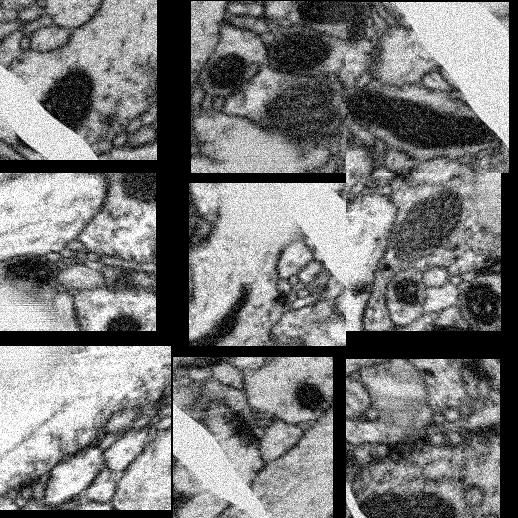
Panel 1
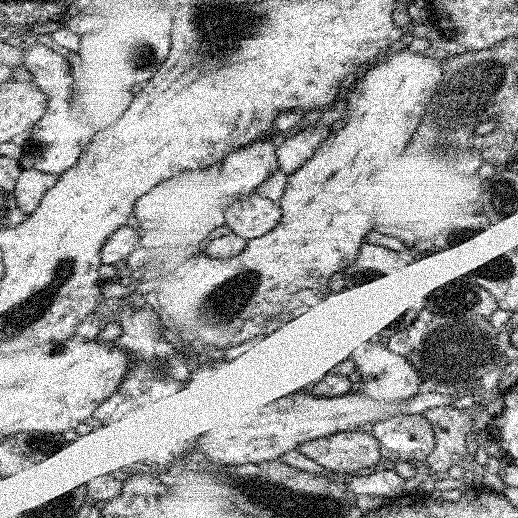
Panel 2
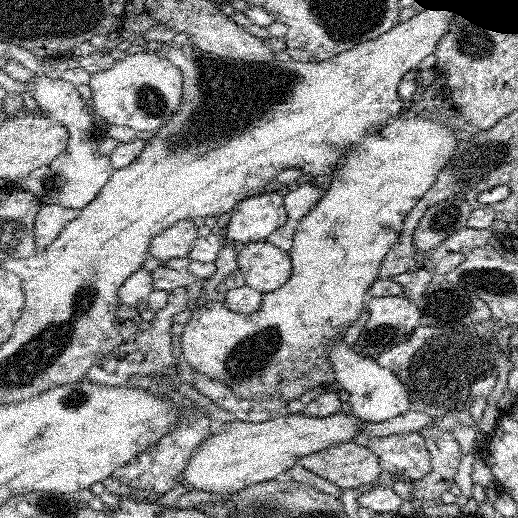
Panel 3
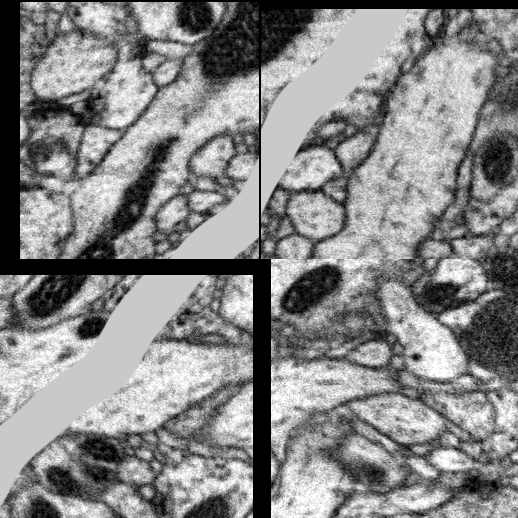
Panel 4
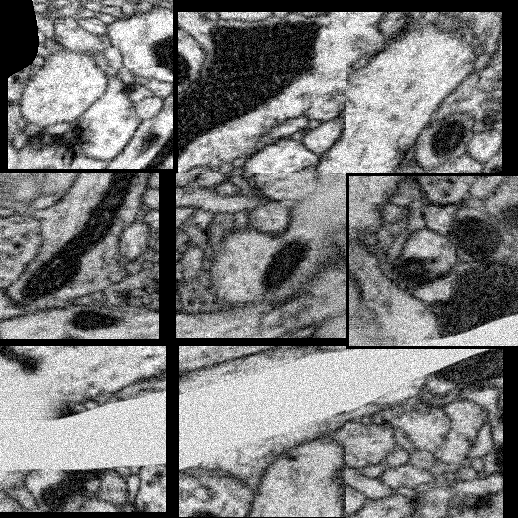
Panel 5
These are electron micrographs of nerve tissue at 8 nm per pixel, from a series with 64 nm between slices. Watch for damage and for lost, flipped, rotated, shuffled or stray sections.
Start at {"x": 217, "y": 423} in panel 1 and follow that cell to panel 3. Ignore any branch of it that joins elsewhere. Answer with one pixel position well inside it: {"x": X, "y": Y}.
{"x": 76, "y": 177}

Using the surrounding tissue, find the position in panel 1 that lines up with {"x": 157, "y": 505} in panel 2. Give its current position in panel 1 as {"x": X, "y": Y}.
{"x": 132, "y": 294}

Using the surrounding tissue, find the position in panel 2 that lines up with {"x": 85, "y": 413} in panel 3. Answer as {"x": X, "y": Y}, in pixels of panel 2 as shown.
{"x": 69, "y": 360}

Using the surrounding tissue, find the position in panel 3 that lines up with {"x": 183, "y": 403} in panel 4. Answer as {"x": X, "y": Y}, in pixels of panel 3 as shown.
{"x": 137, "y": 449}

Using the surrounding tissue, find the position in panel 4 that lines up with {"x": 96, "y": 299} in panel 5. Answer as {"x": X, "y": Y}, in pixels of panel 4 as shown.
{"x": 102, "y": 302}

